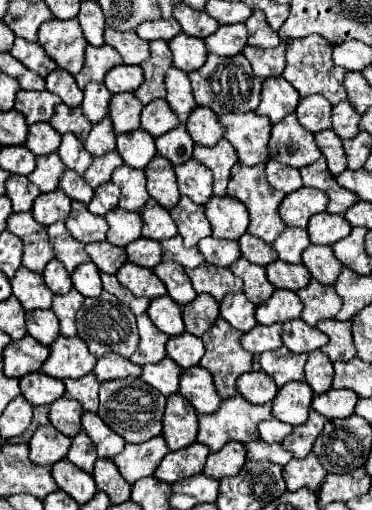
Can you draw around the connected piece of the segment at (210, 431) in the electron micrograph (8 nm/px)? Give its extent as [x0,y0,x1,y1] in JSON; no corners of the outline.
[197,395,271,451]

